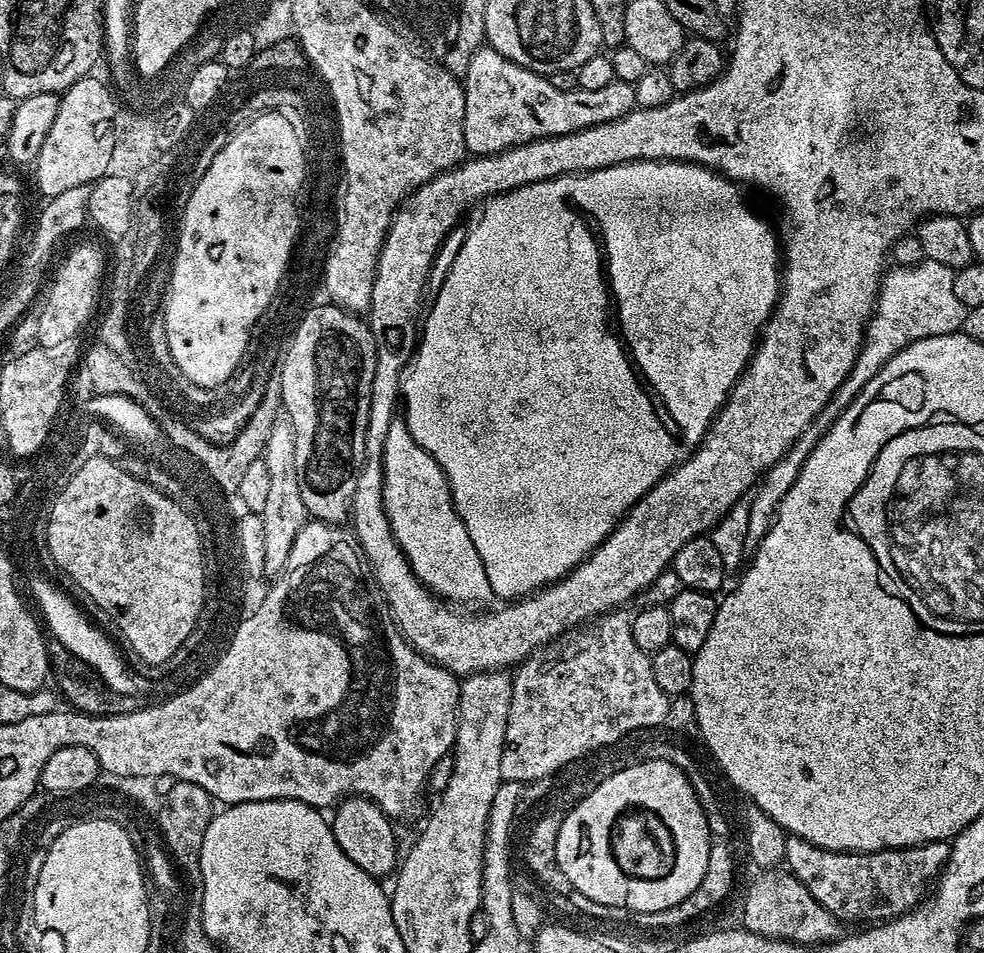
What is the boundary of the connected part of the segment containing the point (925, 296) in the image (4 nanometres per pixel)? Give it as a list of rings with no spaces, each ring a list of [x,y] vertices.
[[[927,258],[914,267],[893,265],[881,277],[880,290],[873,314],[865,329],[865,342],[860,349],[856,364],[850,375],[842,382],[832,400],[818,413],[807,427],[812,436],[821,440],[828,428],[844,412],[845,406],[855,398],[866,384],[894,356],[914,341],[926,337],[961,331],[964,327],[967,308],[954,295],[955,271]]]

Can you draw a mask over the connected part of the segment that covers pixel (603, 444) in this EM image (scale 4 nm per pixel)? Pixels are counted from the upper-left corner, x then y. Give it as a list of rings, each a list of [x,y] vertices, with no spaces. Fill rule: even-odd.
[[[631,160],[625,164],[615,164],[602,170],[593,172],[575,172],[569,176],[550,178],[542,182],[527,184],[521,188],[515,188],[509,192],[503,192],[500,196],[493,196],[483,205],[484,213],[480,221],[468,232],[464,240],[464,249],[455,253],[460,260],[460,272],[446,272],[446,282],[440,288],[440,300],[432,300],[430,307],[436,311],[434,326],[423,325],[422,346],[417,347],[402,380],[402,404],[408,407],[406,419],[408,429],[414,434],[414,442],[422,446],[438,462],[438,466],[448,477],[448,489],[452,492],[452,501],[466,526],[466,534],[470,534],[470,542],[474,542],[474,550],[478,550],[478,558],[482,558],[482,566],[486,566],[486,578],[490,578],[490,590],[493,597],[504,602],[515,602],[523,597],[531,596],[537,590],[546,588],[558,580],[564,579],[573,568],[577,568],[588,555],[600,545],[616,525],[628,515],[628,511],[641,500],[646,493],[667,472],[672,471],[677,464],[681,464],[686,458],[690,458],[700,443],[704,441],[708,428],[720,412],[721,406],[728,401],[732,387],[736,385],[738,377],[748,367],[748,361],[752,353],[756,351],[758,337],[762,329],[768,323],[772,309],[776,307],[780,299],[780,286],[782,283],[782,244],[772,233],[772,228],[748,205],[748,200],[743,196],[741,185],[735,180],[713,172],[711,168],[703,168],[701,164],[690,164],[686,160]],[[536,320],[556,320],[556,348],[540,336],[536,329]]]

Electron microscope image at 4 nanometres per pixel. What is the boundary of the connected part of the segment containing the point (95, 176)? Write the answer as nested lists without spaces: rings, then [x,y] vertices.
[[[89,74],[70,85],[60,96],[54,126],[50,126],[50,134],[46,134],[42,150],[34,161],[36,184],[44,195],[42,197],[51,198],[64,190],[91,185],[100,179],[103,170],[109,165],[114,151],[112,140],[115,137],[118,105],[112,97],[113,89],[107,86],[96,74]]]

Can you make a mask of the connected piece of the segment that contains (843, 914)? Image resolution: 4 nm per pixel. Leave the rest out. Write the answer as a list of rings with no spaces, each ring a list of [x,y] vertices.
[[[789,835],[783,863],[837,920],[883,922],[911,912],[929,895],[930,885],[944,871],[951,849],[949,841],[935,840],[909,848],[883,848],[877,852],[835,852],[814,846],[814,842],[806,842],[806,838]]]

